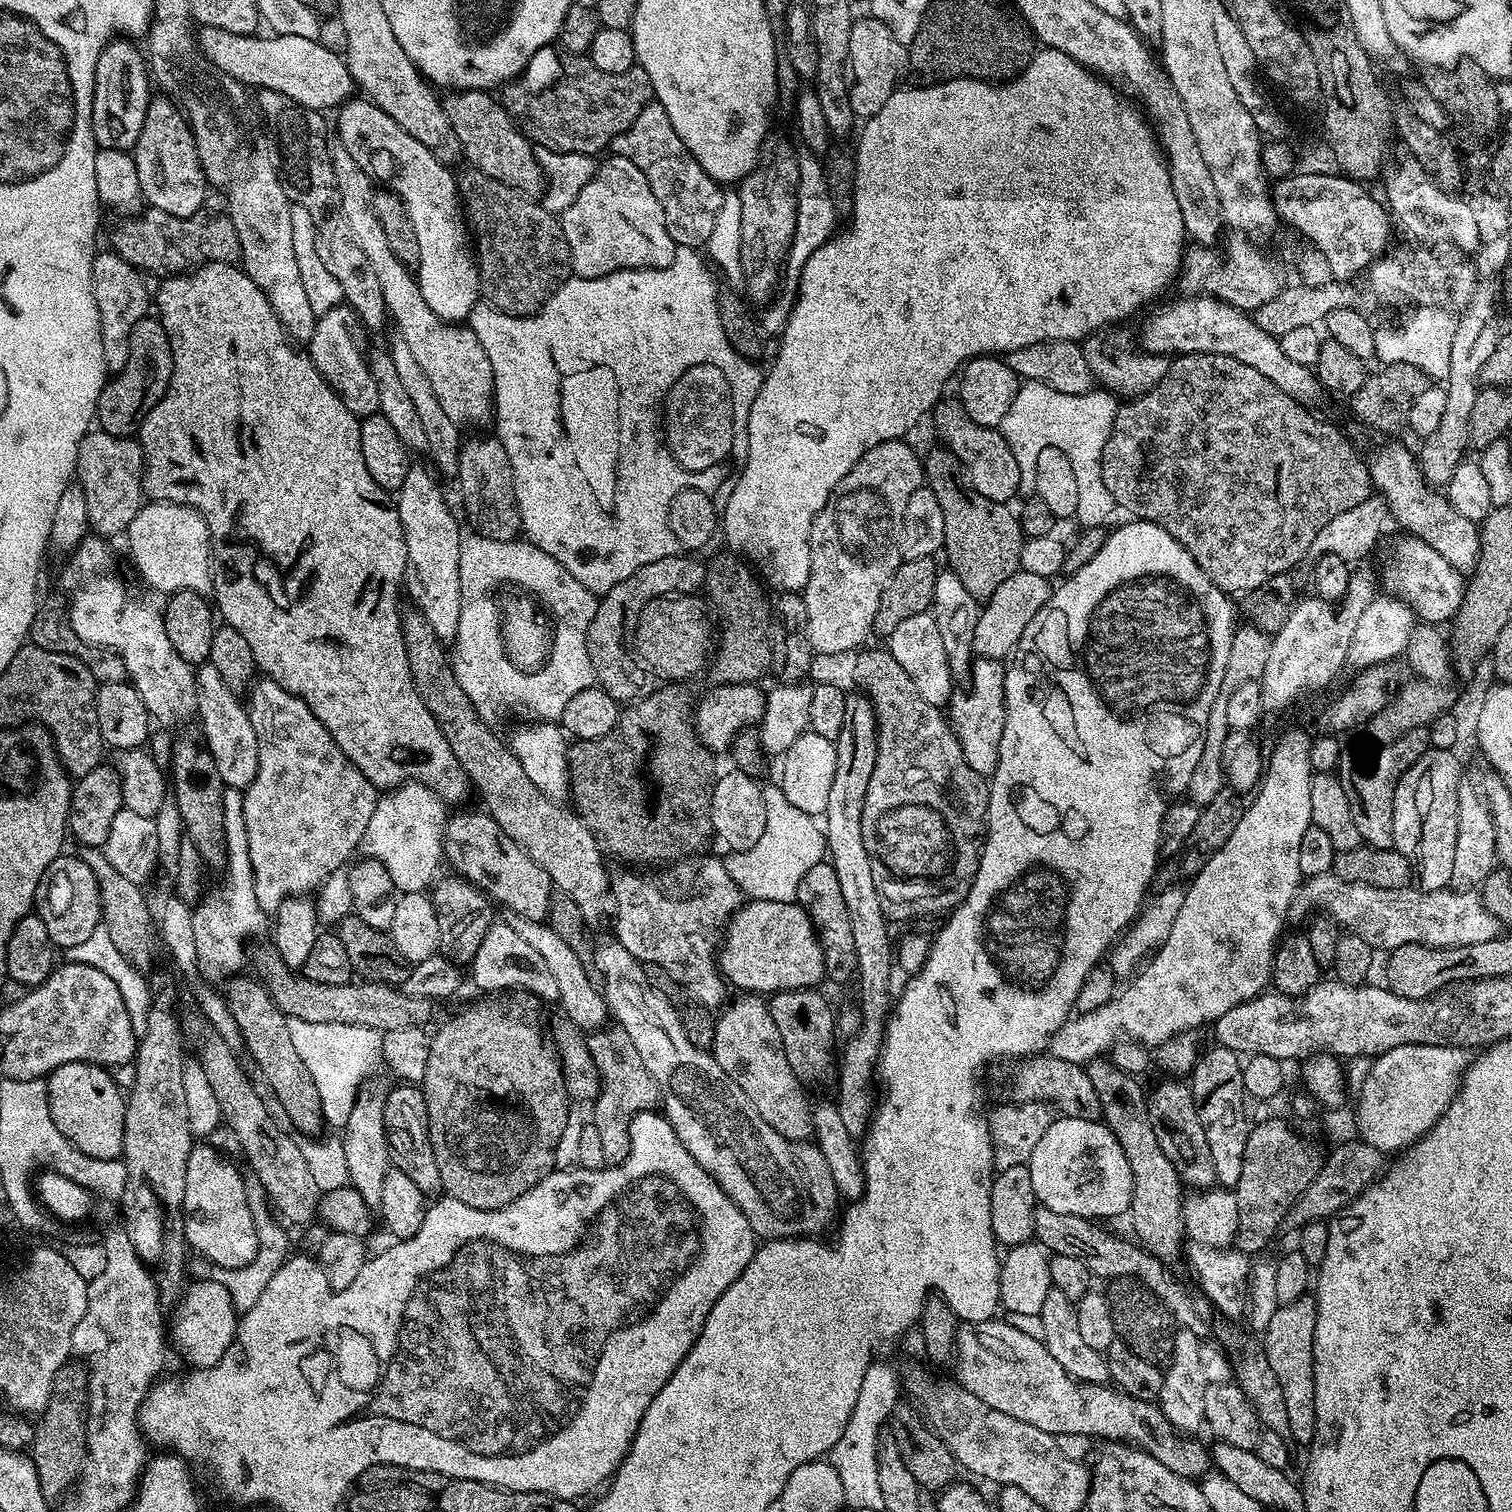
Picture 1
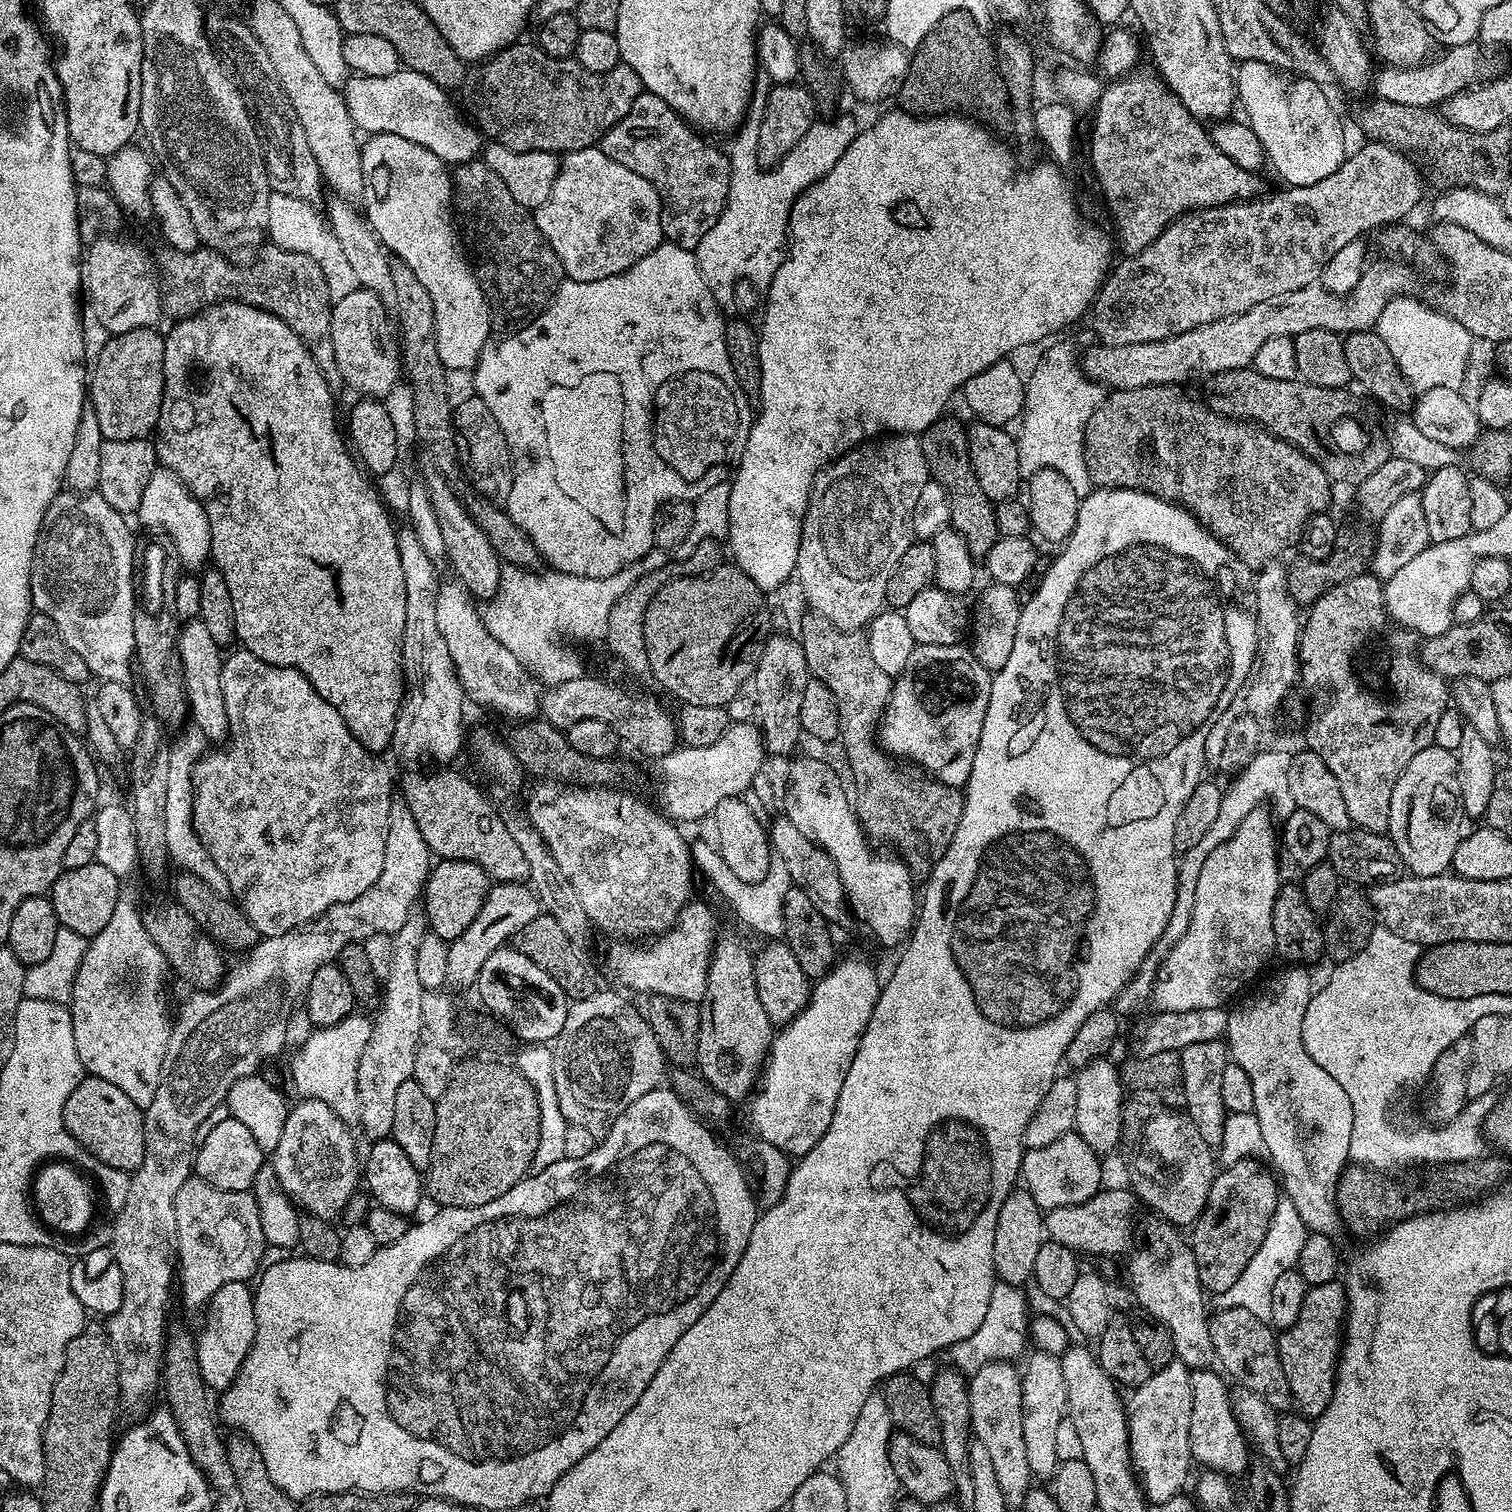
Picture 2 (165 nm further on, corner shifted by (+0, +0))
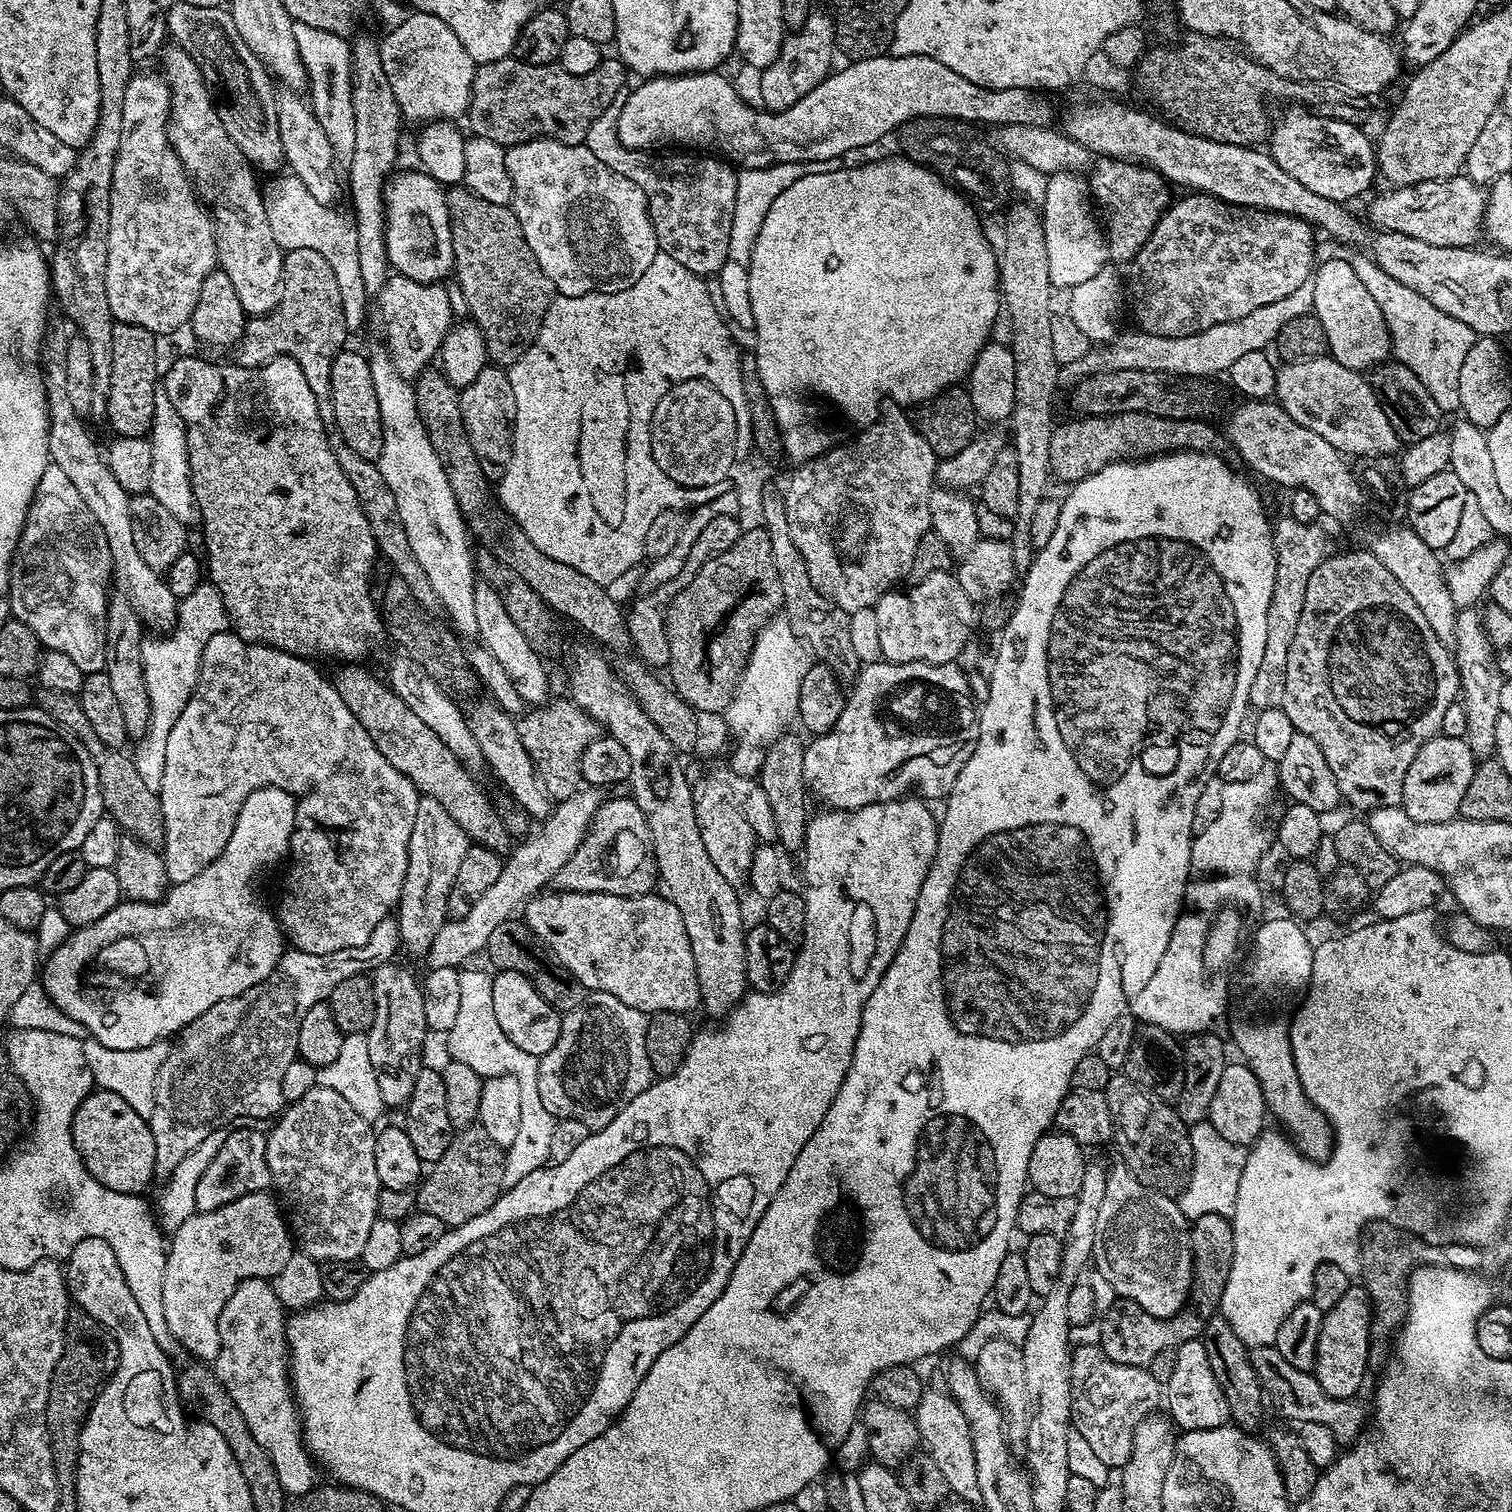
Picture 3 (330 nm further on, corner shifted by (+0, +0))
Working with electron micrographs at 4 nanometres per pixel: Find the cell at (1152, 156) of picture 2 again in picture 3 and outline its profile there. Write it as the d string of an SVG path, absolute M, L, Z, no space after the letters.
M1100 158L1091 165L1091 172L1091 199L1102 221L1109 261L1117 266L1127 265L1151 238L1154 226L1169 207L1169 185L1153 168L1131 160Z

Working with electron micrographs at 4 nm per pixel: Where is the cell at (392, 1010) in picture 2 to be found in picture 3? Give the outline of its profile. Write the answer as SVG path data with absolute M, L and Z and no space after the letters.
M421 796L418 814L414 814L414 830L410 830L408 865L402 886L400 903L394 912L396 925L400 928L400 942L405 949L423 953L434 942L438 930L448 919L450 886L458 874L458 865L466 858L470 847L468 835L446 814L446 806L433 796Z

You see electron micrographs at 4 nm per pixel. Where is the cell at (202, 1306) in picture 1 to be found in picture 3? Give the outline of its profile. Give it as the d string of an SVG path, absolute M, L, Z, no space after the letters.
M246 1278L230 1294L218 1318L220 1349L214 1361L218 1382L226 1386L226 1394L234 1398L234 1406L242 1410L254 1442L266 1450L282 1482L282 1490L289 1497L300 1496L316 1487L317 1461L304 1446L304 1433L300 1423L300 1409L292 1395L290 1361L286 1338L286 1307L279 1300L269 1281Z

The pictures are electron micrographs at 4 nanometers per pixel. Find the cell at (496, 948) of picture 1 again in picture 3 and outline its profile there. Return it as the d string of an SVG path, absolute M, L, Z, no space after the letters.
M497 971L492 976L492 1001L494 1002L494 1018L498 1018L498 1026L526 1054L534 1057L545 1056L558 1042L560 1037L561 1013L556 1011L542 994L532 985L529 977L523 976L520 972Z

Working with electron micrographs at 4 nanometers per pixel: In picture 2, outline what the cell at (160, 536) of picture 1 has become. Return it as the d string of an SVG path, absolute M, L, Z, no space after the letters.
M157 467L154 474L150 474L150 482L146 482L146 490L142 493L142 502L138 510L134 513L135 519L140 519L148 528L157 528L160 532L165 532L172 539L172 544L176 547L179 558L190 568L196 570L198 566L203 567L211 557L212 551L212 531L206 510L200 504L198 497L190 491L184 483L169 468Z

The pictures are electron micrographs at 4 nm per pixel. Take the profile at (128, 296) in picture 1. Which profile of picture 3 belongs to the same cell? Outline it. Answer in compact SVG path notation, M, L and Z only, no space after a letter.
M137 71L130 86L126 86L126 99L122 101L122 142L118 146L118 158L114 162L114 182L110 190L110 242L106 254L106 298L110 298L110 310L113 321L121 324L133 324L150 330L157 337L163 338L180 327L187 325L192 318L192 311L198 302L198 294L208 280L211 272L217 271L216 230L212 223L209 209L198 199L196 189L188 179L188 171L182 166L178 154L168 141L168 115L172 109L172 95L163 75Z

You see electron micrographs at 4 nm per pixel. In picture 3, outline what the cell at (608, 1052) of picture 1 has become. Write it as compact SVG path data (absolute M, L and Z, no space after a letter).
M588 992L582 1006L563 1013L558 1042L554 1042L545 1056L539 1057L538 1094L542 1098L542 1106L546 1106L552 1116L561 1120L577 1120L589 1130L607 1126L626 1105L638 1098L638 1094L642 1094L642 1090L653 1083L650 1058L646 1054L647 1029L648 1016L634 1010L634 1006L618 1002L614 994Z

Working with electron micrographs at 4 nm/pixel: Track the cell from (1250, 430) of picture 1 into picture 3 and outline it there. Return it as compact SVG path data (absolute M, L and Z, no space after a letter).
M1118 412L1109 416L1085 416L1072 418L1065 424L1057 423L1050 438L1049 470L1053 477L1065 480L1071 486L1079 480L1090 478L1090 474L1098 474L1111 464L1123 464L1133 460L1150 460L1153 456L1167 456L1170 452L1208 452L1216 440L1216 432L1200 418L1175 420L1165 416L1155 416L1149 412Z

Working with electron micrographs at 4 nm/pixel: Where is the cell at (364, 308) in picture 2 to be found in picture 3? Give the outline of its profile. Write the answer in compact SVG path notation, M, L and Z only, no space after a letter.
M399 274L389 275L388 281L375 297L380 307L380 324L388 339L386 351L392 357L396 372L406 378L415 378L437 359L440 347L454 323L452 300L443 283L423 284Z

